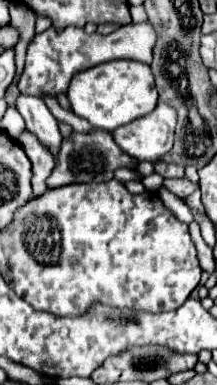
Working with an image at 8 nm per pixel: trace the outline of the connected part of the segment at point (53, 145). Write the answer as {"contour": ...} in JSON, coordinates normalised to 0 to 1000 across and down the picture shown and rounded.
{"contour":[[[92,247],[74,262],[74,283],[120,314],[120,340],[166,351],[175,366],[249,403],[249,413],[267,413],[286,351],[267,340],[267,314],[249,309],[249,299],[212,278],[212,268],[166,252]]]}

